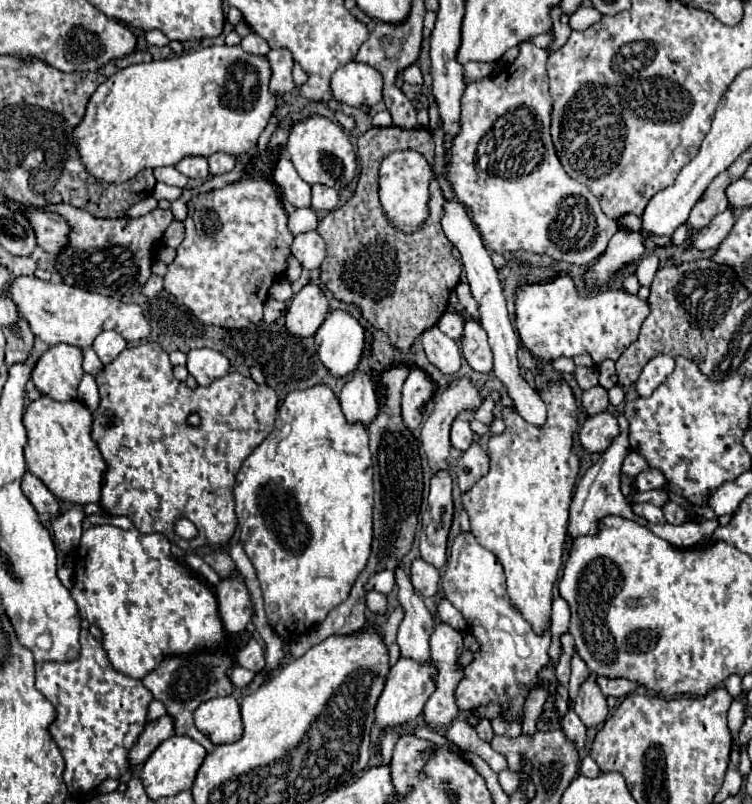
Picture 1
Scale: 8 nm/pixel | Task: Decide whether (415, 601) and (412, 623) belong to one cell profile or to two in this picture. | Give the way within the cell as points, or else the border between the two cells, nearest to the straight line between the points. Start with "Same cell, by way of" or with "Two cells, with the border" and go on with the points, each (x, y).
Same cell, by way of (419, 617)

